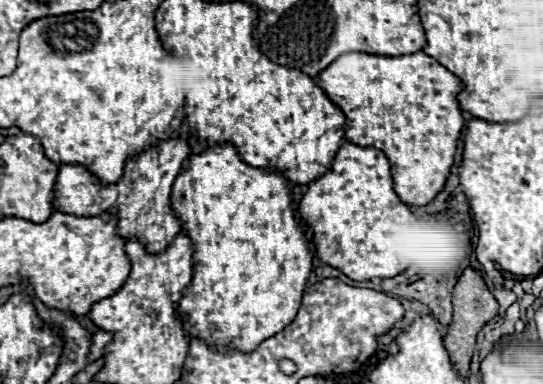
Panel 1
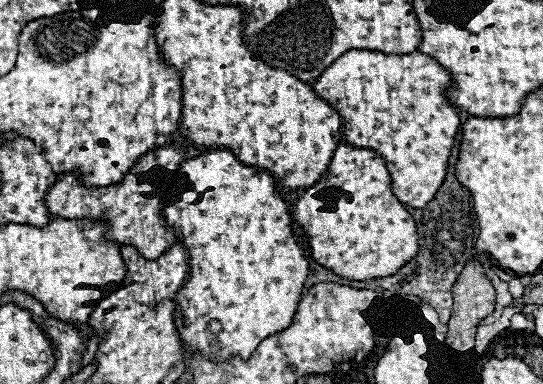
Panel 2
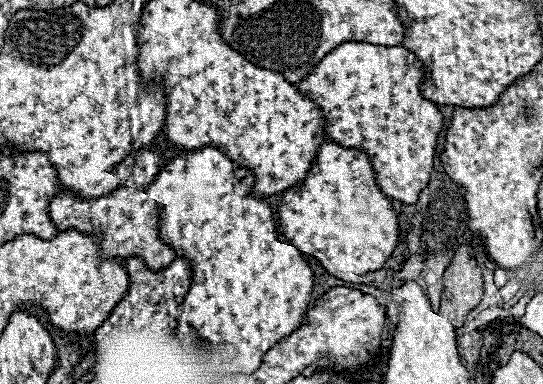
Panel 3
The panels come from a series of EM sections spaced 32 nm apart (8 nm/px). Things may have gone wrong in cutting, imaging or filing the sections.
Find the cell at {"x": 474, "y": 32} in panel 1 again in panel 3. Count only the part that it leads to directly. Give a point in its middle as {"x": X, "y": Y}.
{"x": 473, "y": 41}

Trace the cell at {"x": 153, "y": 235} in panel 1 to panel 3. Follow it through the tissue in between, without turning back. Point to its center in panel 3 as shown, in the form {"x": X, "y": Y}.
{"x": 127, "y": 220}

